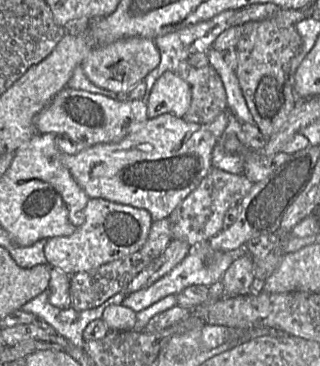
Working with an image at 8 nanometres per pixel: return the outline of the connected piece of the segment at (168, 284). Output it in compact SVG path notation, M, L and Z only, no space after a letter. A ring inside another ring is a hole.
M202 243L199 246L193 246L185 258L168 274L160 278L151 286L127 294L122 305L135 312L139 312L168 295L177 295L183 289L191 285L206 285L210 287L223 278L226 270L235 260L245 255L247 255L247 251L244 246L216 253L212 253L210 247L206 243Z

